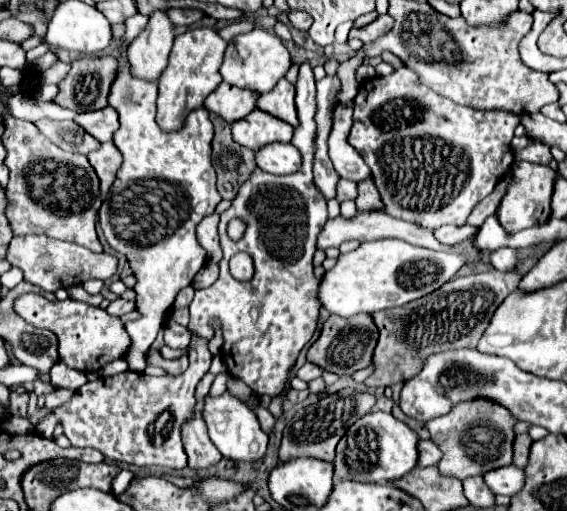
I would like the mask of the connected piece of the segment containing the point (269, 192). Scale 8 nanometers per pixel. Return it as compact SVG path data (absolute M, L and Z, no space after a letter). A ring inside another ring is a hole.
M308 62L300 64L298 70L298 80L296 80L296 110L298 110L298 120L300 126L294 132L292 144L300 150L302 154L302 166L298 172L290 176L274 176L262 170L254 170L254 174L242 184L238 190L238 196L232 200L232 206L220 216L220 244L224 250L224 258L220 262L220 276L218 280L208 286L200 288L196 300L190 304L190 324L188 330L198 336L198 338L214 338L214 330L208 326L210 318L218 318L222 326L222 340L224 346L220 348L220 356L228 368L228 372L234 378L244 380L254 392L258 394L268 394L276 396L282 392L286 374L294 366L300 350L304 344L312 338L318 322L318 280L312 272L312 256L316 252L316 238L322 230L322 226L328 220L326 212L326 200L318 196L318 188L314 188L312 180L312 158L314 158L314 134L316 134L316 122L314 122L314 112L316 112L316 80L312 74L312 66ZM232 218L240 218L246 222L246 232L240 240L232 240L228 236L228 222ZM230 248L236 252L246 252L254 258L256 274L248 282L238 282L230 276L228 272L228 258L230 258Z

